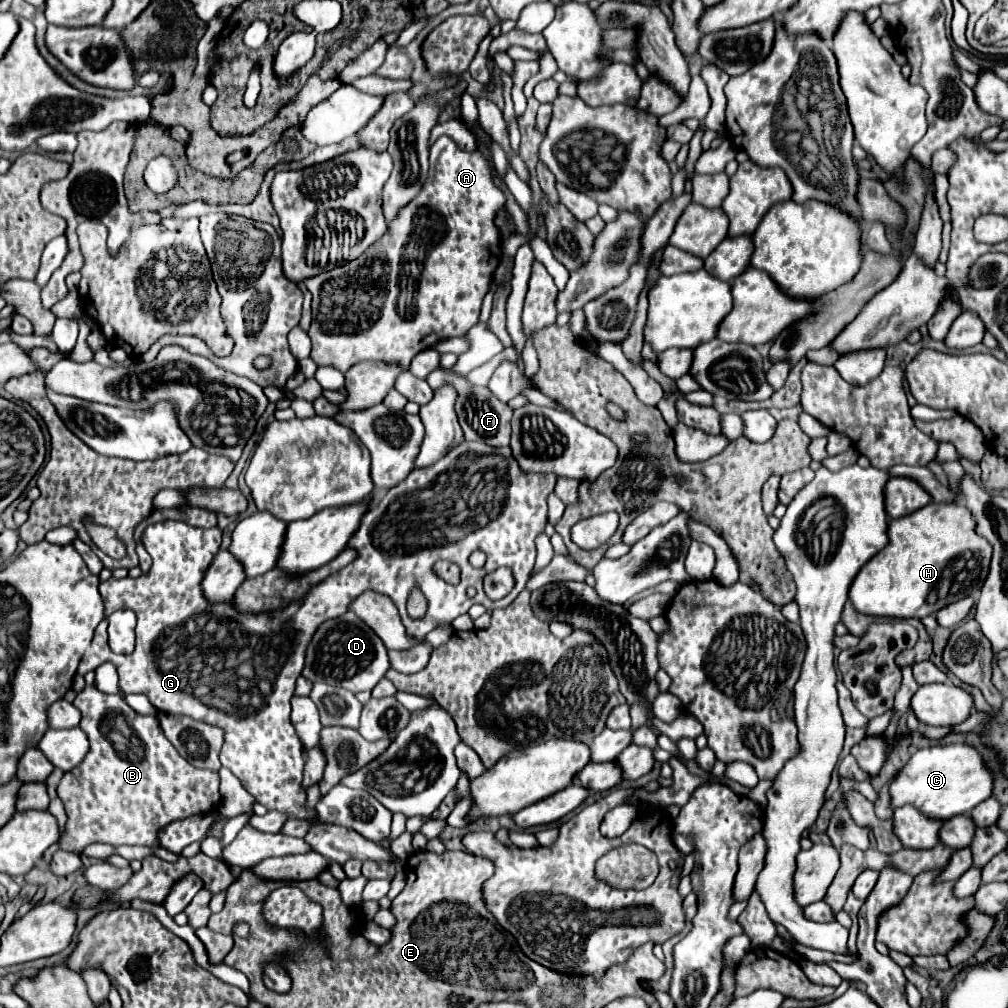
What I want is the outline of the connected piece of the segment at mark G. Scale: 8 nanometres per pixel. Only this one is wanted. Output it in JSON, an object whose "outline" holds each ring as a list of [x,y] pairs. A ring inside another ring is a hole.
{"outline":[[[463,442],[463,444],[459,444],[459,448],[455,448],[455,452],[449,452],[447,456],[443,456],[443,460],[439,460],[439,464],[433,464],[431,468],[423,468],[423,470],[413,470],[401,484],[397,484],[395,488],[387,490],[387,494],[379,500],[379,504],[375,504],[375,508],[371,508],[371,510],[367,512],[367,516],[363,516],[361,526],[359,526],[359,532],[355,532],[355,536],[351,538],[351,544],[349,544],[351,548],[357,550],[357,558],[355,558],[349,566],[345,566],[343,570],[331,574],[331,576],[329,576],[327,580],[323,580],[321,584],[313,586],[301,600],[293,600],[291,604],[287,604],[285,608],[277,608],[275,612],[243,614],[243,612],[237,612],[233,606],[229,608],[231,602],[227,602],[227,606],[221,608],[221,614],[217,614],[217,616],[221,616],[221,622],[217,622],[217,624],[185,624],[185,622],[191,622],[191,620],[197,620],[197,618],[201,618],[201,616],[209,616],[209,614],[213,616],[215,610],[219,612],[219,608],[211,608],[211,602],[205,598],[203,588],[201,588],[201,580],[203,580],[207,568],[211,566],[215,554],[219,552],[219,546],[221,546],[221,530],[219,530],[217,526],[215,526],[215,528],[209,528],[209,530],[203,530],[203,528],[191,528],[189,524],[183,524],[183,522],[159,522],[159,524],[155,524],[155,526],[147,526],[145,532],[149,532],[149,540],[145,538],[143,544],[145,544],[147,552],[149,552],[151,558],[153,558],[153,564],[151,564],[151,568],[149,568],[149,572],[141,574],[139,578],[123,578],[123,580],[117,580],[117,578],[111,576],[109,580],[105,580],[105,582],[99,584],[99,592],[101,592],[101,598],[103,598],[103,602],[105,602],[105,616],[111,616],[115,610],[123,610],[123,608],[129,608],[129,610],[133,610],[133,612],[137,614],[137,646],[135,646],[135,652],[133,652],[133,654],[127,654],[127,656],[123,656],[123,654],[113,654],[111,648],[109,648],[109,644],[107,644],[107,622],[101,622],[101,624],[97,626],[97,630],[95,630],[95,638],[93,638],[91,646],[89,646],[87,652],[83,654],[83,660],[81,660],[77,672],[79,672],[79,674],[87,674],[89,670],[95,670],[95,668],[101,666],[103,662],[111,662],[111,664],[115,664],[115,668],[117,668],[117,672],[119,672],[119,688],[121,688],[123,694],[145,694],[145,696],[149,698],[149,702],[151,702],[159,712],[185,714],[185,716],[191,716],[191,718],[195,718],[195,720],[203,720],[203,722],[207,722],[207,724],[215,724],[215,726],[223,728],[223,730],[225,730],[225,744],[223,744],[223,748],[221,748],[219,760],[221,760],[221,764],[223,764],[225,768],[229,768],[229,770],[241,780],[243,788],[245,788],[249,794],[253,794],[253,796],[257,798],[257,802],[261,802],[261,804],[267,806],[269,810],[291,812],[291,818],[311,818],[311,816],[315,816],[315,810],[307,810],[307,808],[303,808],[303,806],[305,806],[305,790],[301,788],[301,780],[303,780],[303,764],[305,764],[305,746],[303,746],[301,738],[297,736],[297,732],[295,732],[295,728],[293,728],[293,724],[291,724],[291,718],[289,718],[289,714],[291,714],[291,704],[289,704],[289,700],[291,700],[293,692],[295,692],[295,680],[299,678],[299,674],[301,674],[301,670],[303,670],[303,664],[305,664],[305,652],[307,652],[307,646],[309,646],[311,636],[315,634],[315,630],[317,630],[323,622],[327,622],[327,620],[331,620],[331,618],[337,618],[337,616],[341,616],[341,614],[345,614],[345,612],[349,610],[349,604],[351,604],[359,594],[363,594],[363,592],[367,592],[367,590],[373,590],[373,592],[379,592],[379,594],[389,596],[389,598],[395,602],[395,606],[399,608],[399,614],[401,614],[401,620],[403,624],[405,624],[407,632],[411,632],[411,636],[415,636],[415,638],[419,638],[419,640],[425,638],[425,636],[427,636],[431,630],[435,630],[437,626],[451,624],[457,616],[465,614],[473,604],[483,604],[489,612],[495,610],[495,608],[505,608],[505,606],[509,606],[509,604],[517,598],[517,594],[525,588],[525,582],[529,580],[529,576],[531,576],[531,572],[533,572],[533,566],[535,566],[535,538],[545,530],[545,524],[547,524],[547,496],[553,492],[555,482],[557,482],[557,476],[555,476],[555,474],[523,472],[523,470],[519,468],[519,464],[515,462],[515,458],[511,456],[511,450],[509,450],[509,448],[493,448],[493,446],[487,446],[487,444],[483,444],[483,442]],[[473,550],[483,550],[483,552],[487,554],[487,564],[485,564],[483,568],[479,568],[479,570],[473,568],[473,566],[469,566],[469,556],[471,556]],[[437,560],[451,560],[451,562],[455,562],[455,564],[461,568],[461,582],[459,582],[457,586],[451,586],[451,584],[433,584],[433,572],[431,572],[431,568],[433,568],[433,564],[435,564]],[[501,566],[507,566],[507,568],[513,570],[513,576],[515,576],[515,588],[513,588],[511,594],[507,594],[503,600],[495,600],[495,602],[493,602],[493,600],[489,600],[487,594],[483,592],[483,576],[489,574],[489,572],[493,572],[493,570],[497,570],[497,568],[501,568]],[[413,586],[419,586],[419,588],[423,590],[423,594],[425,594],[425,598],[427,598],[427,604],[429,604],[427,614],[425,614],[421,620],[413,620],[413,618],[409,618],[409,614],[407,614],[407,610],[405,610],[405,602],[407,602],[407,596],[409,596],[409,592],[411,592]],[[469,586],[473,586],[473,588],[477,590],[477,594],[475,594],[473,598],[467,596],[467,588],[469,588]]]}

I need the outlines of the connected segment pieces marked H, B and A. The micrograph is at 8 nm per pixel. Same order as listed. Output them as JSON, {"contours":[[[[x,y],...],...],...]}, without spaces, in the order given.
{"contours":[[[[931,502],[913,514],[891,520],[889,544],[855,576],[849,592],[851,602],[863,614],[923,620],[971,596],[973,590],[983,586],[993,554],[991,544],[975,532],[975,526],[973,514],[955,502]]],[[[85,686],[77,694],[73,704],[83,714],[79,726],[83,728],[83,732],[87,732],[91,750],[77,768],[63,774],[57,786],[57,796],[63,800],[67,814],[65,830],[59,838],[61,850],[83,854],[89,844],[97,842],[111,846],[139,844],[159,848],[157,834],[167,824],[199,812],[215,812],[219,808],[219,774],[213,770],[191,768],[191,764],[187,764],[187,760],[183,760],[175,752],[175,748],[171,748],[171,742],[163,736],[163,730],[159,728],[159,720],[155,716],[137,714],[121,694],[103,694],[95,686]]],[[[441,136],[431,146],[429,162],[431,162],[431,170],[429,170],[427,184],[423,186],[423,192],[411,204],[407,204],[407,208],[403,208],[403,212],[399,212],[399,220],[395,220],[395,224],[391,224],[391,228],[389,228],[391,232],[385,232],[379,242],[375,242],[363,256],[359,256],[351,264],[343,264],[339,268],[333,268],[329,272],[323,272],[319,276],[313,276],[313,278],[307,278],[305,280],[305,286],[313,294],[313,322],[311,322],[311,328],[309,328],[309,338],[313,342],[311,358],[319,366],[335,366],[337,370],[347,372],[357,362],[373,360],[373,362],[397,364],[403,372],[407,372],[411,360],[415,358],[415,354],[431,348],[431,346],[435,346],[439,340],[453,338],[453,336],[463,336],[471,326],[477,324],[483,298],[489,292],[491,282],[493,282],[495,268],[501,262],[501,234],[499,234],[499,230],[497,230],[497,226],[495,226],[493,220],[495,220],[495,214],[505,206],[505,194],[493,182],[491,162],[479,150],[473,150],[473,152],[461,150],[449,136]]]]}

